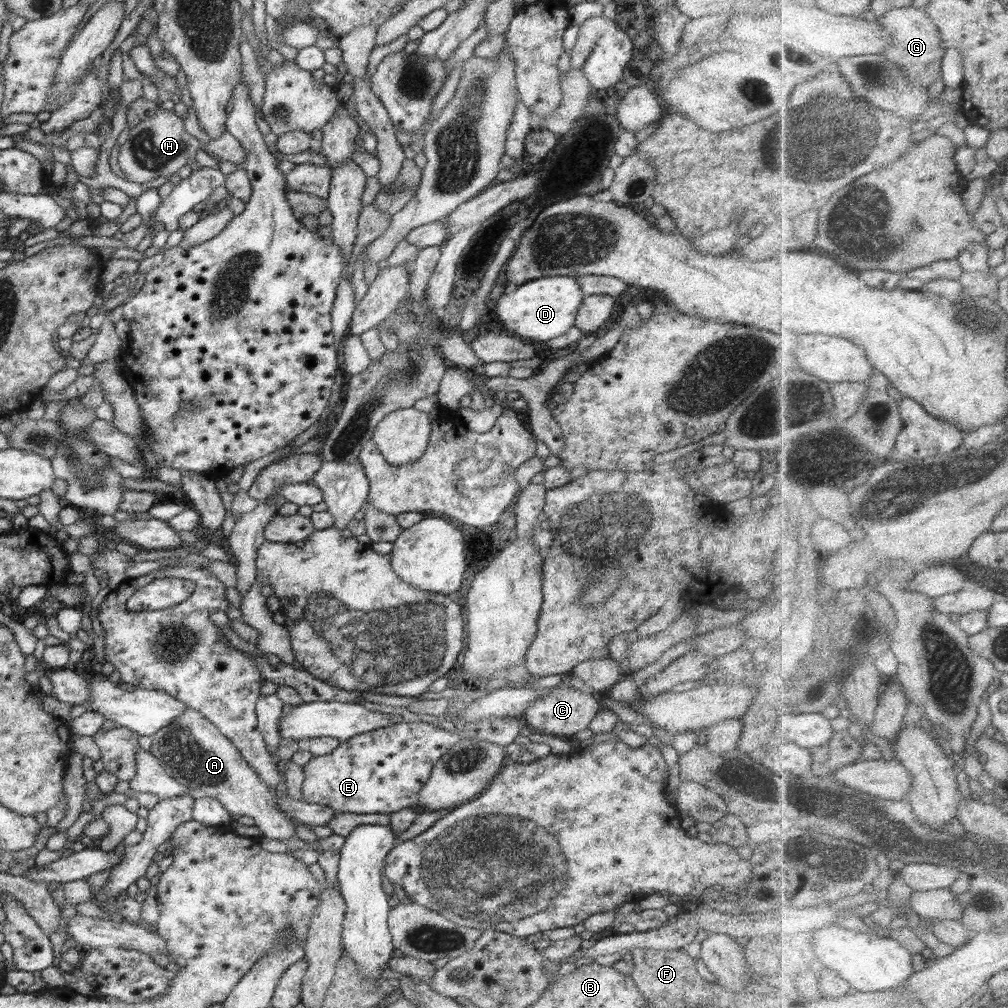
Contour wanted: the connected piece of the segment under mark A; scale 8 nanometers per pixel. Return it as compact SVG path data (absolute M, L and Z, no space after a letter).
M186 709L177 716L171 725L158 730L153 734L149 752L160 761L166 774L175 778L180 784L192 788L196 793L215 798L231 815L250 816L255 820L255 826L259 828L260 838L272 838L272 840L290 840L296 835L295 823L285 812L282 812L276 804L276 793L250 768L250 765L240 755L226 735L219 731L206 717L197 710Z

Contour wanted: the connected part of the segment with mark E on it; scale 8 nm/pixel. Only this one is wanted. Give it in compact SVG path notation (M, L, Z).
M489 716L474 722L459 724L456 732L451 733L423 721L394 723L350 738L341 743L330 754L312 757L303 766L305 779L302 785L303 800L308 803L327 806L336 813L376 813L390 814L405 808L417 808L420 789L428 782L434 763L451 747L462 739L470 738L490 742L506 748L514 743L516 736L525 726L524 718L512 716Z

